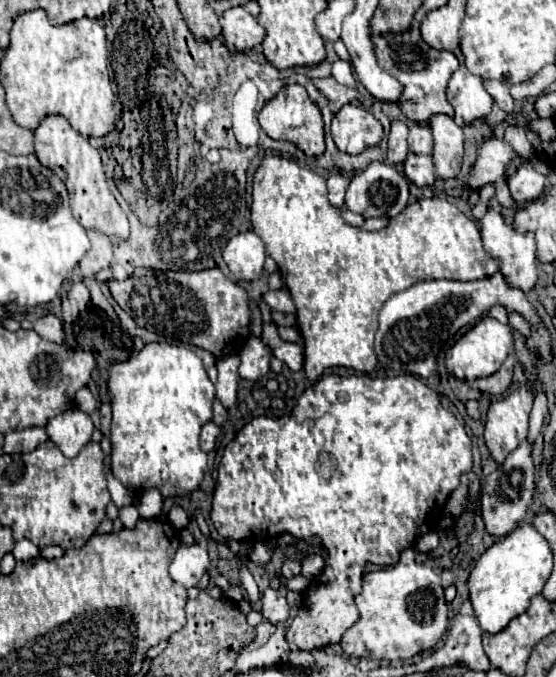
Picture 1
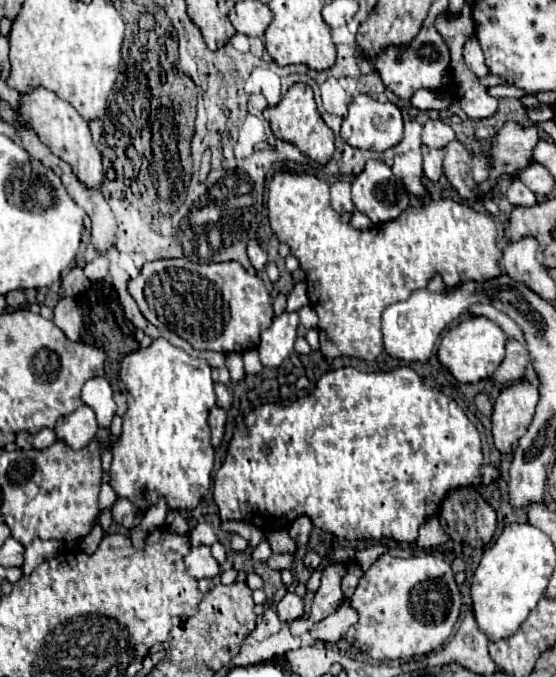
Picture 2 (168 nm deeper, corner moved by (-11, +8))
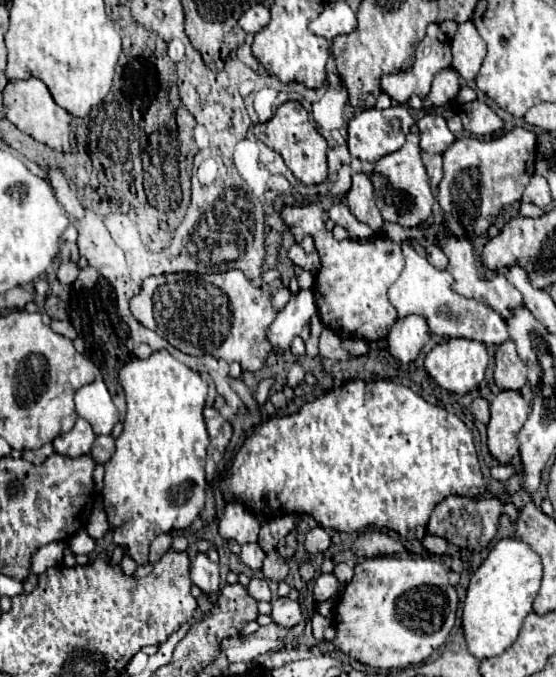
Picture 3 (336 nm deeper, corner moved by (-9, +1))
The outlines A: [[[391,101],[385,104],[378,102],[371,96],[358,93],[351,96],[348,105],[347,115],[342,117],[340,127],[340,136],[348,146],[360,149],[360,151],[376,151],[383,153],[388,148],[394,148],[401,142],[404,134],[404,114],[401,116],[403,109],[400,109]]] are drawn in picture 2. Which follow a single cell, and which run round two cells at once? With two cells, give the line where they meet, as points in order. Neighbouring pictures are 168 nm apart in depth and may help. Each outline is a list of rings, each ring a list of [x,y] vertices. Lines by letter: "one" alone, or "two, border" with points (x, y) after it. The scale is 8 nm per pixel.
A: one

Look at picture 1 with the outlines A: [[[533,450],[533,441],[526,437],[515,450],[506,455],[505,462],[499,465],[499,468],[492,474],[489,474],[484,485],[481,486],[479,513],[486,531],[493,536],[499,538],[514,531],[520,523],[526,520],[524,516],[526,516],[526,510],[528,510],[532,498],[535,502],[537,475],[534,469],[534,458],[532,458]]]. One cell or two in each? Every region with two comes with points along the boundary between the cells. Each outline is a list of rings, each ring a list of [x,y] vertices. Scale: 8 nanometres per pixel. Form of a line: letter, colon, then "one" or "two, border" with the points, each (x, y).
A: one

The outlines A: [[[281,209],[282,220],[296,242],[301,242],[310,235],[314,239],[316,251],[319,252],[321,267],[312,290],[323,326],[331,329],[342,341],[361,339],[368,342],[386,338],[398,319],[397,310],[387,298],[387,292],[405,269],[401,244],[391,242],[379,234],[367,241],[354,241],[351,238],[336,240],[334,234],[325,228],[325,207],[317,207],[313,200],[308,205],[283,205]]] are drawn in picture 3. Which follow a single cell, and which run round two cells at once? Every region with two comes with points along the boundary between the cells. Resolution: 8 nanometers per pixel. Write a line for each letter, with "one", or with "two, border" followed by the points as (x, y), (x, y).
A: one

